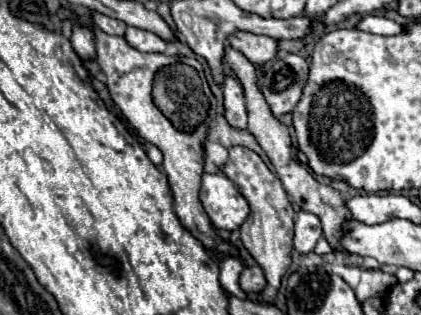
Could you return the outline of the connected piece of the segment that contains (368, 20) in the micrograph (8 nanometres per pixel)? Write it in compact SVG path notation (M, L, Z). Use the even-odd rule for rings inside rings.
M365 16L359 20L357 28L365 30L365 32L373 32L377 36L395 36L395 34L403 32L401 24L397 24L395 20L389 20L385 16Z

